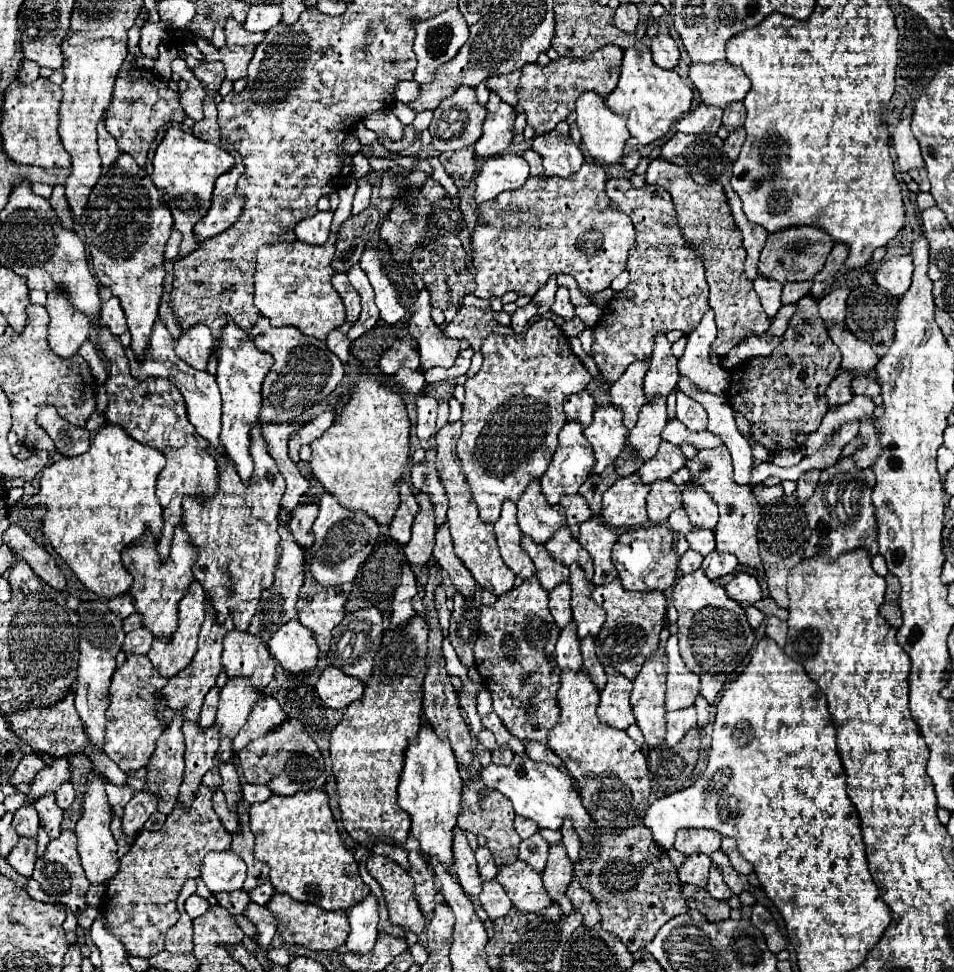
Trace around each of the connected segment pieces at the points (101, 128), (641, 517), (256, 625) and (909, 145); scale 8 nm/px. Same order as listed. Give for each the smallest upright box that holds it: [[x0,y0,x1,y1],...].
[[97,118,119,170],[601,474,649,528],[249,520,305,644],[893,118,923,172]]

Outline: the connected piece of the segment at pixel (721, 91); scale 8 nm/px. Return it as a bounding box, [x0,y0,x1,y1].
[689,60,751,108]

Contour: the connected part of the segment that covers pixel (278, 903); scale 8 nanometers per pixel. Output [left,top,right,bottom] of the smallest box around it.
[267,894,349,952]

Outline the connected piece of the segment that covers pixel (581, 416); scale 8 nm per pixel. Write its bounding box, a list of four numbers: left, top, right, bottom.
[565,390,595,428]

